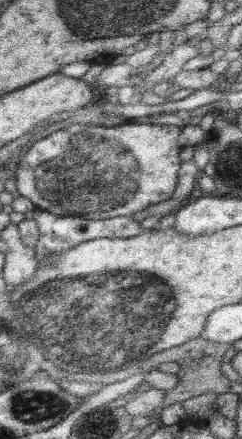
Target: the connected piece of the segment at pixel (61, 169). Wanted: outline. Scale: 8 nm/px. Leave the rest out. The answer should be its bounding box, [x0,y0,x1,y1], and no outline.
[16,121,182,219]

